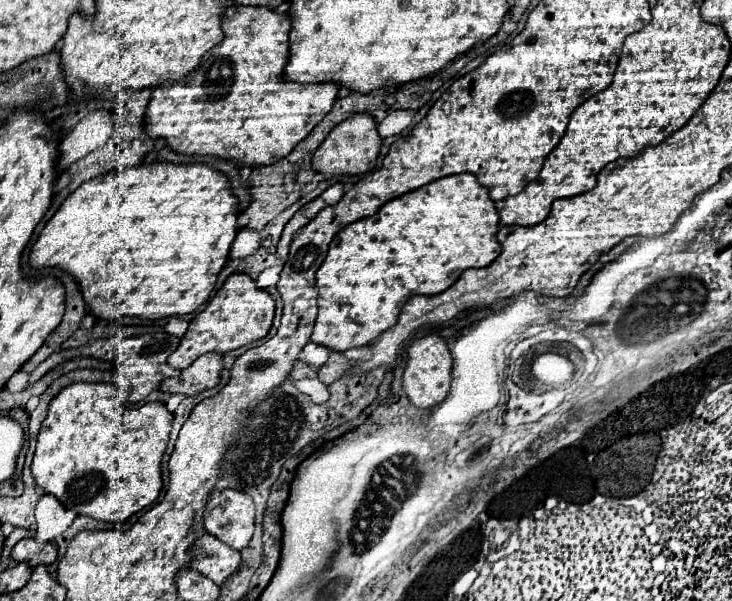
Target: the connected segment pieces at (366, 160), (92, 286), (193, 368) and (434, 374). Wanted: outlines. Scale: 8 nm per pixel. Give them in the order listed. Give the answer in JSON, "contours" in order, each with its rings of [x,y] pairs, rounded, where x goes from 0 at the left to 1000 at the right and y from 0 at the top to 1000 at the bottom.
{"contours":[[[[485,190],[452,216],[452,223],[430,250],[425,276],[430,280],[430,286],[444,290],[447,300],[455,293],[490,293],[507,286],[515,276],[520,236],[523,233],[515,220],[512,200],[504,190]]],[[[223,270],[223,273],[173,280],[173,283],[168,283],[168,290],[149,286],[143,293],[113,303],[102,319],[97,319],[89,329],[83,346],[75,353],[75,359],[56,383],[51,403],[42,413],[40,439],[51,449],[83,446],[86,453],[92,453],[108,473],[122,522],[127,522],[135,532],[163,537],[163,531],[168,526],[184,526],[184,529],[195,529],[195,532],[217,532],[217,529],[231,529],[231,526],[247,526],[247,522],[266,519],[272,509],[277,509],[286,499],[286,493],[291,486],[291,476],[294,476],[294,466],[296,466],[296,456],[302,453],[302,446],[307,443],[307,436],[313,429],[313,416],[316,416],[316,406],[318,406],[321,393],[324,393],[324,329],[316,323],[313,300],[302,286],[294,286],[283,273],[245,276],[245,273]]],[[[277,589],[242,629],[228,629],[220,636],[217,649],[231,656],[266,659],[280,649],[288,649],[299,639],[305,602],[299,589]]],[[[581,559],[567,566],[556,582],[556,606],[551,619],[551,649],[559,669],[570,679],[589,679],[608,666],[616,642],[616,586],[602,559]]]]}

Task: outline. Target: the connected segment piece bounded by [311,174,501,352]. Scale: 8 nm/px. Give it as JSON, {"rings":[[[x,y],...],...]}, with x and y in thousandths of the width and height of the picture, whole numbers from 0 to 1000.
{"rings":[[[646,290],[600,296],[567,319],[556,319],[529,336],[507,363],[482,369],[455,396],[447,429],[433,449],[430,479],[436,486],[436,522],[425,566],[460,586],[507,572],[515,559],[542,539],[545,519],[561,493],[602,489],[638,446],[668,443],[684,419],[679,383],[682,353],[676,336],[668,333],[668,316],[657,309]]]}

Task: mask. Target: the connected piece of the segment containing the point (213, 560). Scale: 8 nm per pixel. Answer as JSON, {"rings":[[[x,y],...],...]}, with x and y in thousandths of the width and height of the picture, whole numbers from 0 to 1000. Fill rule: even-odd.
{"rings":[[[277,889],[261,912],[261,945],[288,962],[294,972],[305,972],[327,938],[329,922],[294,892]]]}

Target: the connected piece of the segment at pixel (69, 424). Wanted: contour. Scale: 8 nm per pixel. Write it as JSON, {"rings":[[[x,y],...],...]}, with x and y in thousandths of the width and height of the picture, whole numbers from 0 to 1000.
{"rings":[[[97,639],[70,666],[64,696],[51,725],[51,749],[42,772],[51,812],[61,822],[72,822],[89,845],[105,855],[143,869],[171,869],[184,852],[209,839],[220,822],[220,765],[231,735],[234,702],[236,689],[220,669],[204,669],[193,679],[171,676],[157,639]]]}

